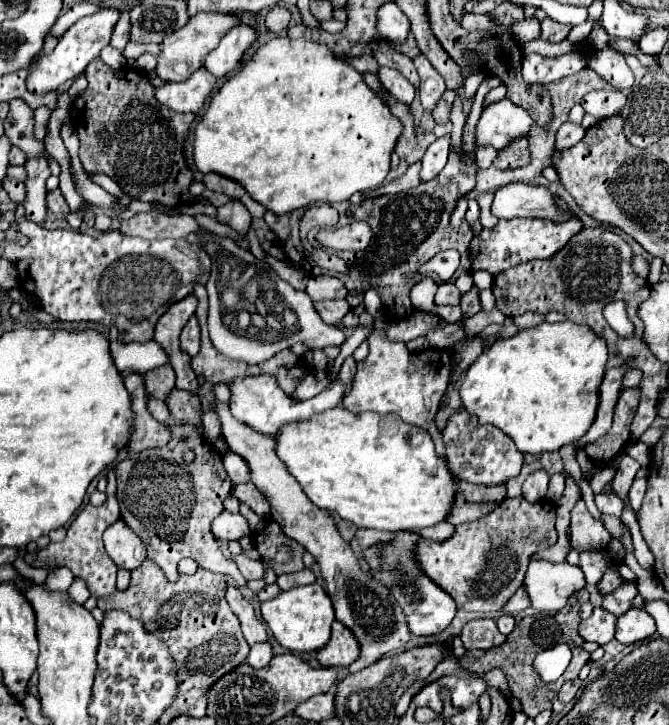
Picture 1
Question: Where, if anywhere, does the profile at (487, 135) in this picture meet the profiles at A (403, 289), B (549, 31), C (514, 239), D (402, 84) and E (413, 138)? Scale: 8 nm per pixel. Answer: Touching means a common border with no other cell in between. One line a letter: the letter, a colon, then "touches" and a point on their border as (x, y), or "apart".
A: touches (474, 128)
B: apart
C: apart
D: apart
E: apart

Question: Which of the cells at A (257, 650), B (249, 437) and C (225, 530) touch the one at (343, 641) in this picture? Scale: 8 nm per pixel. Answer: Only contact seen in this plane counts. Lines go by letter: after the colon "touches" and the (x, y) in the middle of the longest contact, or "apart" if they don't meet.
A: apart
B: touches (355, 637)
C: apart

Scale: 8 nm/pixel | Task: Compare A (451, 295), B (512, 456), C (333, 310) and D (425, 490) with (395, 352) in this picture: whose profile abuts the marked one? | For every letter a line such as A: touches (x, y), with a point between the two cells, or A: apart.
A: apart
B: touches (443, 444)
C: apart
D: touches (401, 419)

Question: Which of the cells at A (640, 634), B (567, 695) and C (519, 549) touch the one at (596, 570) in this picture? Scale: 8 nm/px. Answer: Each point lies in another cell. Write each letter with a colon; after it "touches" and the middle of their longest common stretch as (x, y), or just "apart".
A: apart
B: apart
C: apart

